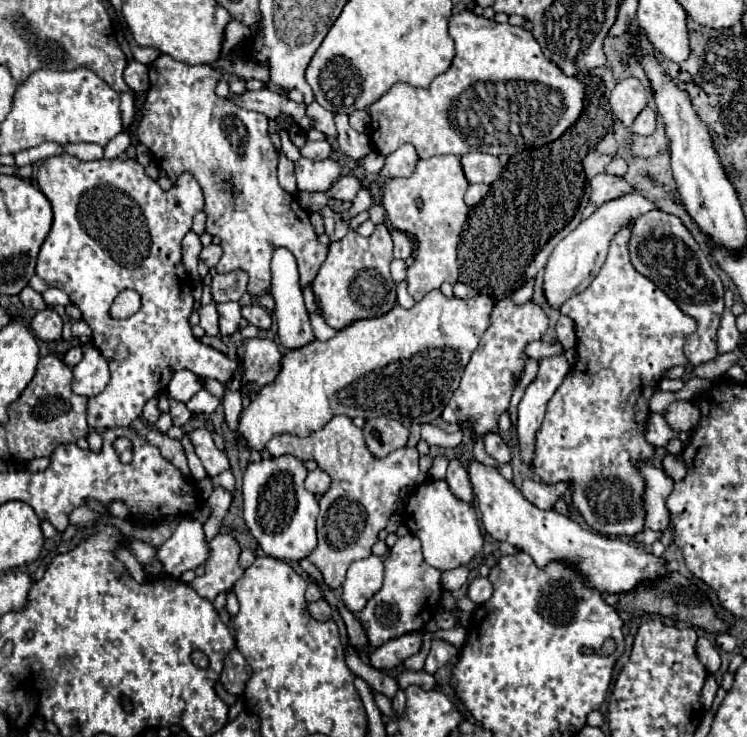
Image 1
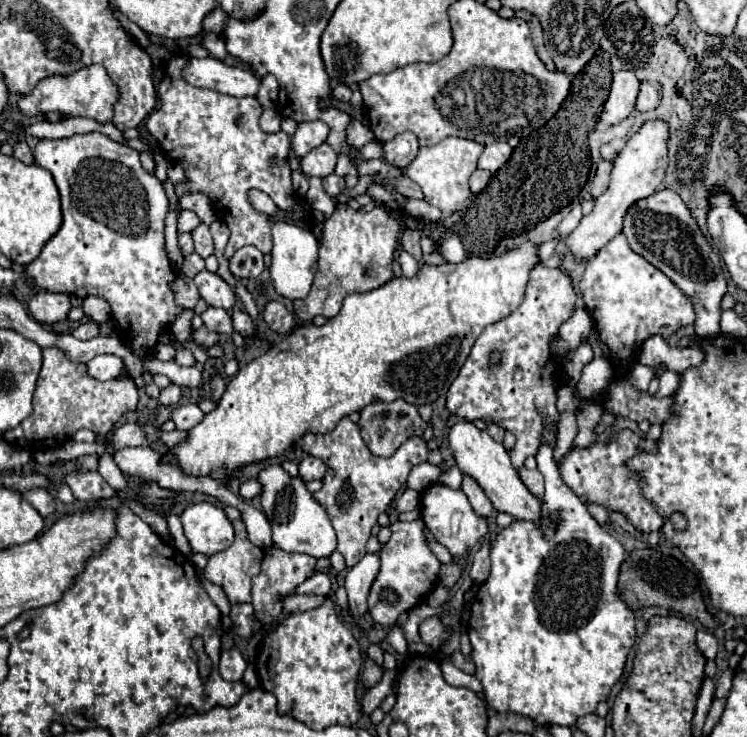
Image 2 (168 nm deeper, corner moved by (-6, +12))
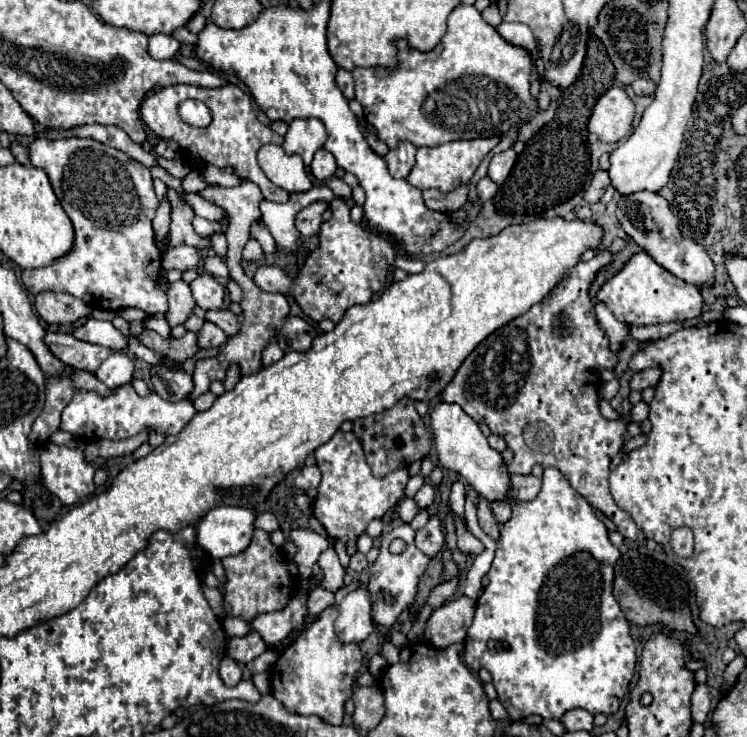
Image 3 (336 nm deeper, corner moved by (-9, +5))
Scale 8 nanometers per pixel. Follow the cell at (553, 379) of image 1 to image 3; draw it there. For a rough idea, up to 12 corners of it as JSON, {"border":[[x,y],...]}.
{"border":[[556,467],[500,527],[464,657],[512,721],[616,713],[620,551]]}

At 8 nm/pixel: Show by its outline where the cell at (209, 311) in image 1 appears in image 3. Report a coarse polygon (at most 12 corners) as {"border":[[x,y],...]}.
{"border":[[204,321],[198,331],[202,349],[220,347],[228,341],[218,325]]}

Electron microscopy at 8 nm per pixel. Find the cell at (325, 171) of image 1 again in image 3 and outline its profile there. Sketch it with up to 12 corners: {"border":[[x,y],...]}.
{"border":[[318,149],[310,169],[316,181],[334,177],[338,165],[330,151]]}

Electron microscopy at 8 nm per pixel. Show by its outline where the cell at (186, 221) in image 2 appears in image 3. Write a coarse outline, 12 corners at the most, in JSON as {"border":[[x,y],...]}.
{"border":[[202,217],[192,219],[200,235],[212,235],[218,229],[216,223]]}

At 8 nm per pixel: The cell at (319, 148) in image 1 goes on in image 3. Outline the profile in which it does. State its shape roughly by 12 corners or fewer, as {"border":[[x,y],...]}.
{"border":[[320,119],[288,125],[284,151],[310,165],[328,133]]}

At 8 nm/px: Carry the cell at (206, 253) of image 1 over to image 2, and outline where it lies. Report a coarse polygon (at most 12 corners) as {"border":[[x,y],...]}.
{"border":[[207,224],[191,230],[195,252],[203,258],[213,254],[213,238]]}

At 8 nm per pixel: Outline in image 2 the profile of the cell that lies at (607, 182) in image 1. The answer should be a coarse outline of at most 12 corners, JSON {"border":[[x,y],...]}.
{"border":[[601,160],[589,190],[595,198],[609,186],[611,162]]}

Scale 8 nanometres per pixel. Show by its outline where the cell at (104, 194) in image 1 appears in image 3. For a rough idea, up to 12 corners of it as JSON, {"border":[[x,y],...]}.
{"border":[[36,139],[74,225],[28,293],[168,311],[150,169],[94,139]]}

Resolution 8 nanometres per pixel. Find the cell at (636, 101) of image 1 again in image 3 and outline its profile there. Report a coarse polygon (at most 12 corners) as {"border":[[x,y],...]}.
{"border":[[620,85],[598,99],[588,131],[614,143],[630,133],[634,101]]}

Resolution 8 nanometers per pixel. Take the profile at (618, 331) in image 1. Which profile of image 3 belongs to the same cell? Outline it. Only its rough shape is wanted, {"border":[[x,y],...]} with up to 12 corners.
{"border":[[634,253],[596,293],[618,321],[702,313],[696,287]]}

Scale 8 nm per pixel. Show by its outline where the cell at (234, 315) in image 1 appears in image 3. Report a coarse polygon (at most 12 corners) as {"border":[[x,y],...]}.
{"border":[[212,275],[192,283],[196,305],[212,311],[224,307],[226,291]]}

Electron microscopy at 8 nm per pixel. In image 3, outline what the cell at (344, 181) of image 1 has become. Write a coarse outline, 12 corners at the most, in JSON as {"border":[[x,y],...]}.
{"border":[[314,201],[296,215],[302,237],[318,235],[328,201]]}

